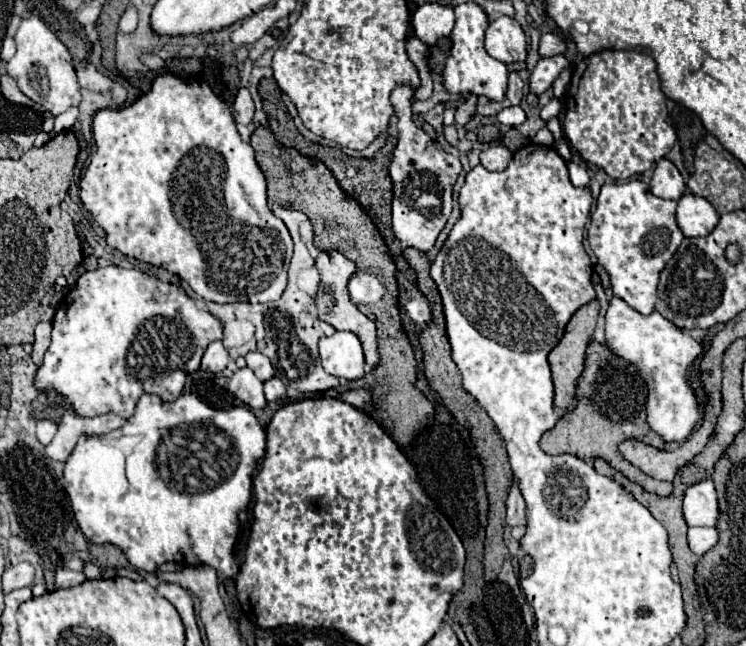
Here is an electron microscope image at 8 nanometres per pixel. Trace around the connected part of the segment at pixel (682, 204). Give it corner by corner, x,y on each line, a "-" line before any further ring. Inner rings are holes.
684,194
678,200
676,220
684,236
708,236
718,224
718,214
706,198

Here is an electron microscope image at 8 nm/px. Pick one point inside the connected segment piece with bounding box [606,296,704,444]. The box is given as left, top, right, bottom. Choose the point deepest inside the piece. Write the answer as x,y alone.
663,354

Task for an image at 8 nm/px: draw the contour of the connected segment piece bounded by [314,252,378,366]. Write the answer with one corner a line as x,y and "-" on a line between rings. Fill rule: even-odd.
320,252
318,258
316,258
316,268
320,272
320,286
318,286
318,292
314,296
318,318
322,322
328,322
336,330
350,330
350,332
354,332
360,338
362,346
364,346
366,362
376,366
378,364
376,324
358,310
358,306
350,300
350,294
348,294
348,280
356,274
356,270
358,270
356,264
352,260
348,260
342,252

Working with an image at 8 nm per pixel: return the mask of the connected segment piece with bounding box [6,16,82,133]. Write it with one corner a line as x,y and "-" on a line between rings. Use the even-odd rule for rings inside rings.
30,16
22,20
14,36
14,42
16,42
16,54
6,66
8,76
16,80
22,94
42,104
52,114
52,117
44,119
42,125
43,131
49,133
53,130
54,120
58,114
66,112
70,106
80,106
82,102
78,76
72,66
72,54
38,16

